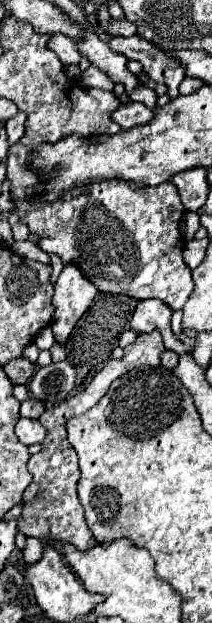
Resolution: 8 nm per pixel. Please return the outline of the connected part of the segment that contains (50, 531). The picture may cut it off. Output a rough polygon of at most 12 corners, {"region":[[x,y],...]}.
{"region":[[160,330],[140,332],[92,382],[38,418],[18,530],[86,550],[78,456],[66,420],[90,410],[122,374],[158,366]]}

